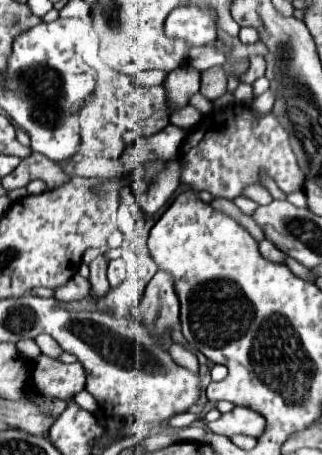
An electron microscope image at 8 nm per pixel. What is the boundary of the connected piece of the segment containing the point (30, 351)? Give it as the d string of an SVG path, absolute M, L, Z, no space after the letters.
M20 340L16 348L18 348L18 354L22 354L22 358L26 360L34 360L40 354L40 348L36 346L34 340Z

